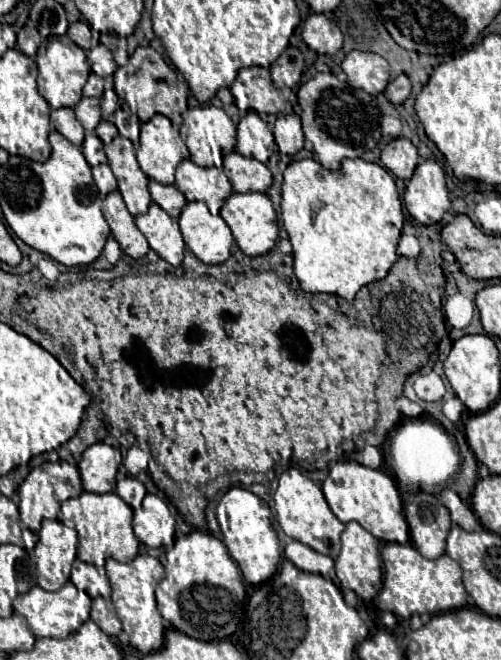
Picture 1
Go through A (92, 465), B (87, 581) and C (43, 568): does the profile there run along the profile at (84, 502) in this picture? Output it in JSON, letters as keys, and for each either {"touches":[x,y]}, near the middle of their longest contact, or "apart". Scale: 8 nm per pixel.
{"A":{"touches":[98,493]},"B":{"touches":[89,563]},"C":{"touches":[76,533]}}

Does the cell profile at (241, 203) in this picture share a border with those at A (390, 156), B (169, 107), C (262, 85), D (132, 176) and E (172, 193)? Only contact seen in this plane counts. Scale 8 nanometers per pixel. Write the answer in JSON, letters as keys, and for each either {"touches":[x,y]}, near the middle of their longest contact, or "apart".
{"A":"apart","B":"apart","C":"apart","D":"apart","E":"apart"}

